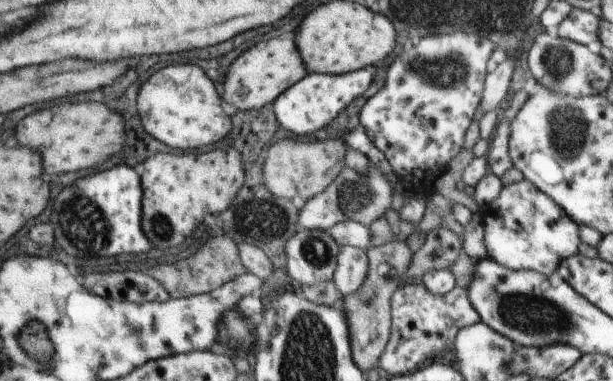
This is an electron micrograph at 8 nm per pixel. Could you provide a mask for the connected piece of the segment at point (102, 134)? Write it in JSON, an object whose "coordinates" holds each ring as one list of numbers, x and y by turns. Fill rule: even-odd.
{"coordinates":[[67,103,67,105,55,105,51,109,37,111,19,123,17,137,23,145,37,147,41,155,45,155,45,171,57,175,103,165,107,157,113,157,115,153,123,151,127,141,123,117,107,109,107,105,103,103,101,105,89,103,87,111,85,111,85,103],[85,115,89,123,87,131,85,131]]}

